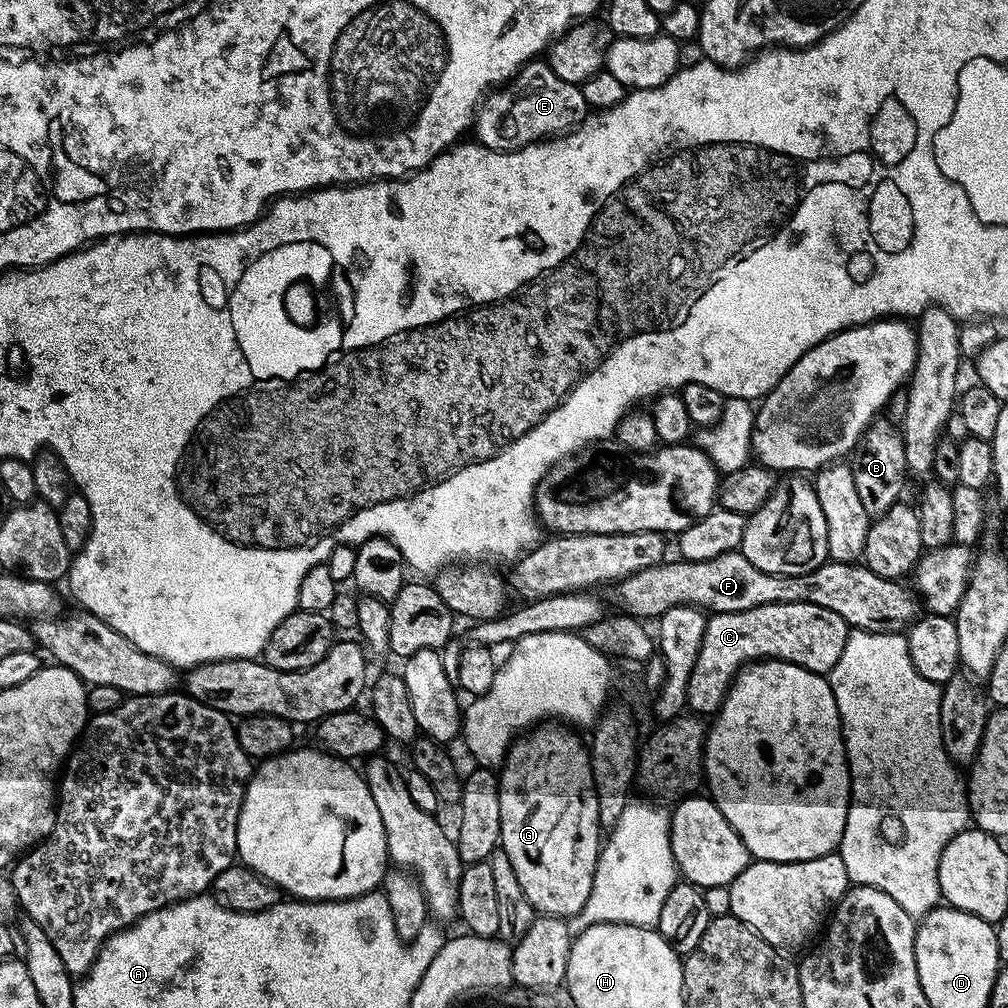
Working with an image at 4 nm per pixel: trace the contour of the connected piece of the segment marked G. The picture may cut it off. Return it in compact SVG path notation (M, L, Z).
M556 722L533 727L509 747L498 772L502 810L499 847L506 850L506 858L510 858L510 866L514 866L514 875L537 913L565 918L576 916L578 910L586 906L602 847L598 798L594 778L591 777L589 749L585 741L580 741L571 731L575 732L571 727Z

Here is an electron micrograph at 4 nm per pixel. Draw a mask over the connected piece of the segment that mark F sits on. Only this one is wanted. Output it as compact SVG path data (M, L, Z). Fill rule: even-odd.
M737 550L718 554L706 562L673 559L673 564L661 562L625 580L611 585L612 600L621 613L632 618L659 618L674 606L690 602L693 608L714 612L754 610L754 606L778 602L810 602L823 606L842 617L849 627L870 633L905 631L919 617L922 604L917 593L904 588L899 581L882 578L863 564L825 561L822 567L804 575L780 576L758 570L750 558Z

